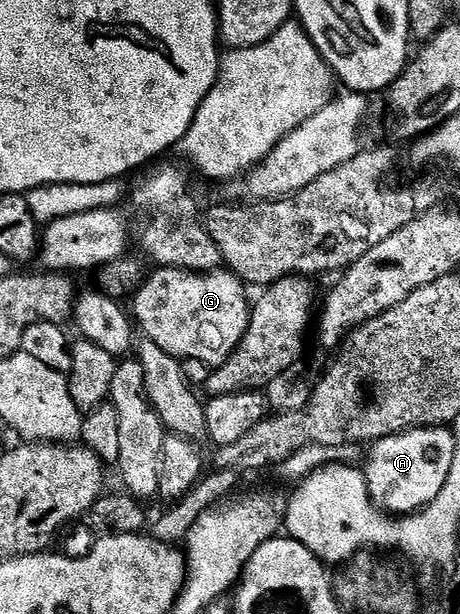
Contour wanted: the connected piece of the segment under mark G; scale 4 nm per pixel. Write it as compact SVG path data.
M159 268L152 276L150 273L140 284L138 292L134 293L133 320L138 331L140 328L142 335L152 340L161 350L165 350L165 354L174 356L180 362L200 360L201 363L208 364L208 369L214 370L222 366L243 341L253 307L252 301L247 301L246 291L248 289L243 281L230 270L196 274L186 272L183 268Z

